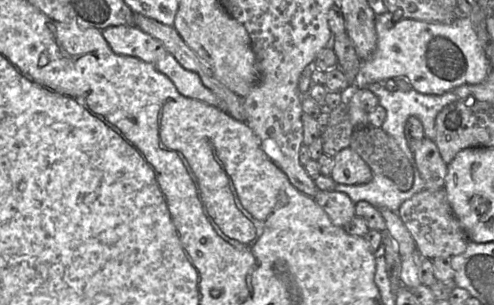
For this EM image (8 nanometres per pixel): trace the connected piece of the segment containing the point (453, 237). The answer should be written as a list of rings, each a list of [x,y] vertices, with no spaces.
[[[444,187],[439,190],[422,190],[403,202],[397,213],[423,258],[453,257],[466,250],[469,239],[453,213]]]

